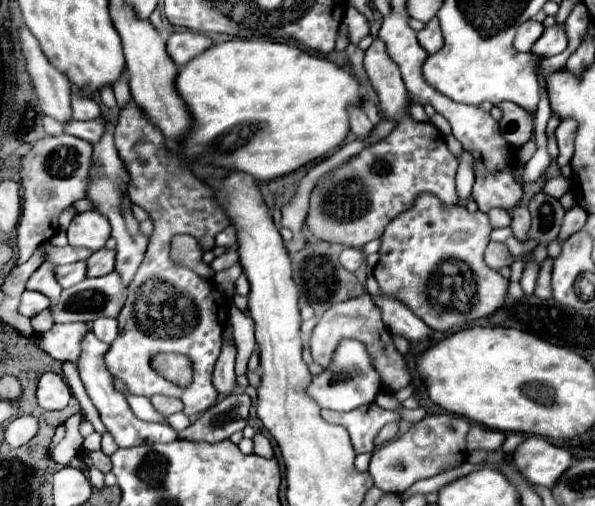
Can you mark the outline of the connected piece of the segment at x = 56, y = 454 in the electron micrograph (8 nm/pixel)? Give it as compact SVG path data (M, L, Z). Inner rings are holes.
M79 413L73 415L69 421L65 421L65 427L67 427L65 439L51 453L55 463L59 463L63 467L69 465L69 461L79 453L81 443L83 443L83 437L79 435Z

